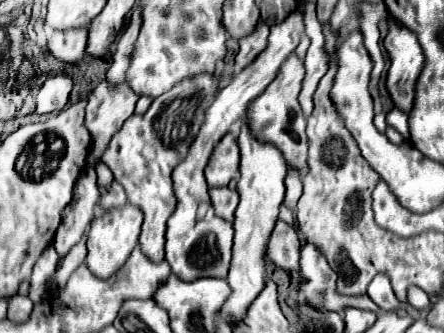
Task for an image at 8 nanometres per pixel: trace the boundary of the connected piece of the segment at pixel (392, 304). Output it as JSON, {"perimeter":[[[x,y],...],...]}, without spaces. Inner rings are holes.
{"perimeter":[[[383,273],[375,275],[375,279],[371,281],[371,285],[367,289],[367,295],[375,301],[375,305],[379,305],[385,311],[395,311],[399,307],[399,299],[395,297],[395,293],[391,289],[389,277],[385,277]]]}

